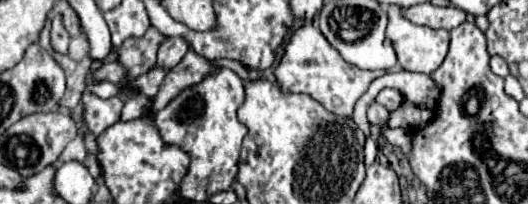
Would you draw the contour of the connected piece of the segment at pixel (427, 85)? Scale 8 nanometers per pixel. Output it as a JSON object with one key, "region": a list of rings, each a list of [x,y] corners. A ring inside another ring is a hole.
{"region":[[[391,71],[379,79],[375,79],[371,83],[371,87],[367,89],[367,93],[361,97],[361,105],[355,105],[353,111],[353,121],[357,123],[357,127],[369,137],[369,121],[363,121],[367,105],[375,101],[377,93],[385,87],[391,89],[399,89],[407,101],[417,103],[417,105],[437,105],[439,97],[441,97],[441,87],[435,83],[435,79],[431,75],[423,75],[423,73],[407,73],[407,71]]]}

